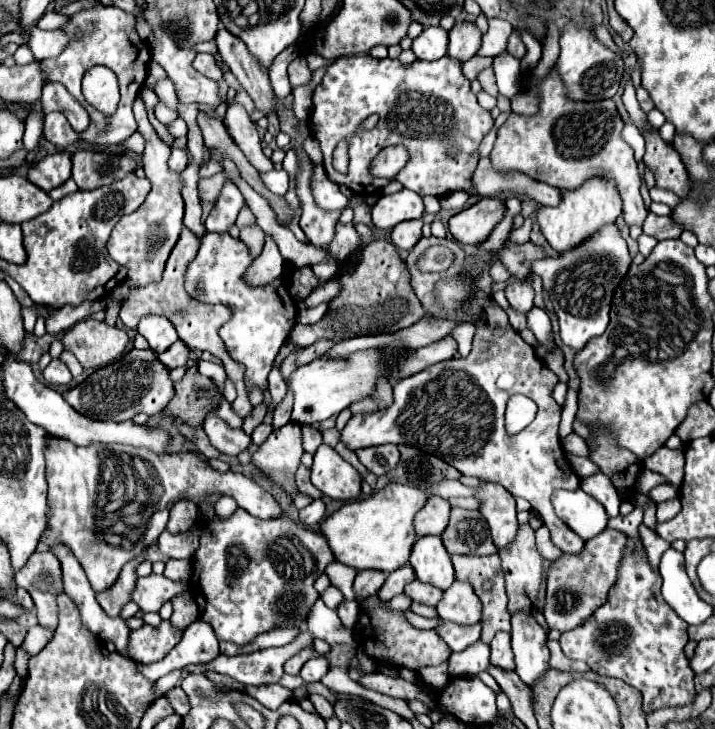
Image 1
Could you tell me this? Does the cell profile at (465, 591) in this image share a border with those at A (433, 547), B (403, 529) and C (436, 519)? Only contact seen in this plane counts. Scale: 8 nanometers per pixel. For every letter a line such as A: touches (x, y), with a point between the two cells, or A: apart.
A: touches (451, 585)
B: apart
C: apart

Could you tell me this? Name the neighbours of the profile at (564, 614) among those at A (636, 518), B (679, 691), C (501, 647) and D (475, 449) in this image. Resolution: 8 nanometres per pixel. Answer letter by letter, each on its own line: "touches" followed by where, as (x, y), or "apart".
A: touches (619, 531)
B: touches (607, 593)
C: apart
D: touches (575, 553)

